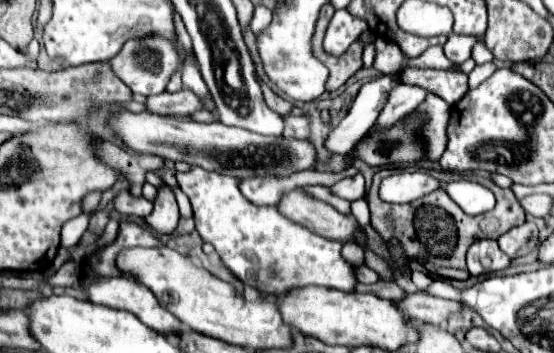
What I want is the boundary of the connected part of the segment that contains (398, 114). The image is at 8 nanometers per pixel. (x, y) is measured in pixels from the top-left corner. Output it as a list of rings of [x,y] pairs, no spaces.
[[[394,85],[390,91],[390,97],[384,105],[384,109],[380,111],[374,127],[370,129],[372,133],[378,133],[382,129],[390,129],[392,125],[396,125],[406,113],[410,113],[412,109],[416,109],[416,105],[420,105],[420,101],[424,101],[424,97],[428,95],[426,89],[420,87],[410,87],[410,85]]]

